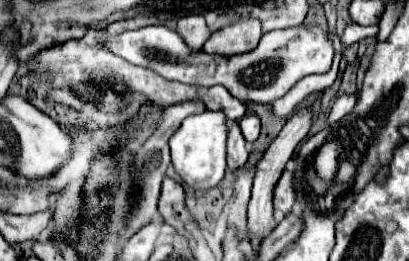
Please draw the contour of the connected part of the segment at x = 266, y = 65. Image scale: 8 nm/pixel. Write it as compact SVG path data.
M145 26L139 30L123 32L107 40L107 48L125 58L131 64L149 68L167 80L177 80L183 84L199 84L199 86L225 86L231 96L243 102L271 104L273 100L285 96L301 78L309 74L325 74L331 70L331 62L335 56L333 42L329 34L319 26L295 26L285 30L271 30L261 36L261 42L255 50L239 56L211 56L205 52L193 52L183 38L167 26Z

